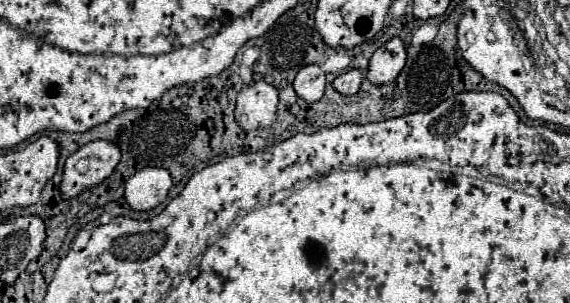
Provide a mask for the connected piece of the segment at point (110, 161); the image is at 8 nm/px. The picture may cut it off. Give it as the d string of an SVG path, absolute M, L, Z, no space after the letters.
M95 140L79 148L65 162L61 194L73 198L85 188L91 188L109 178L121 160L121 150L115 142Z

